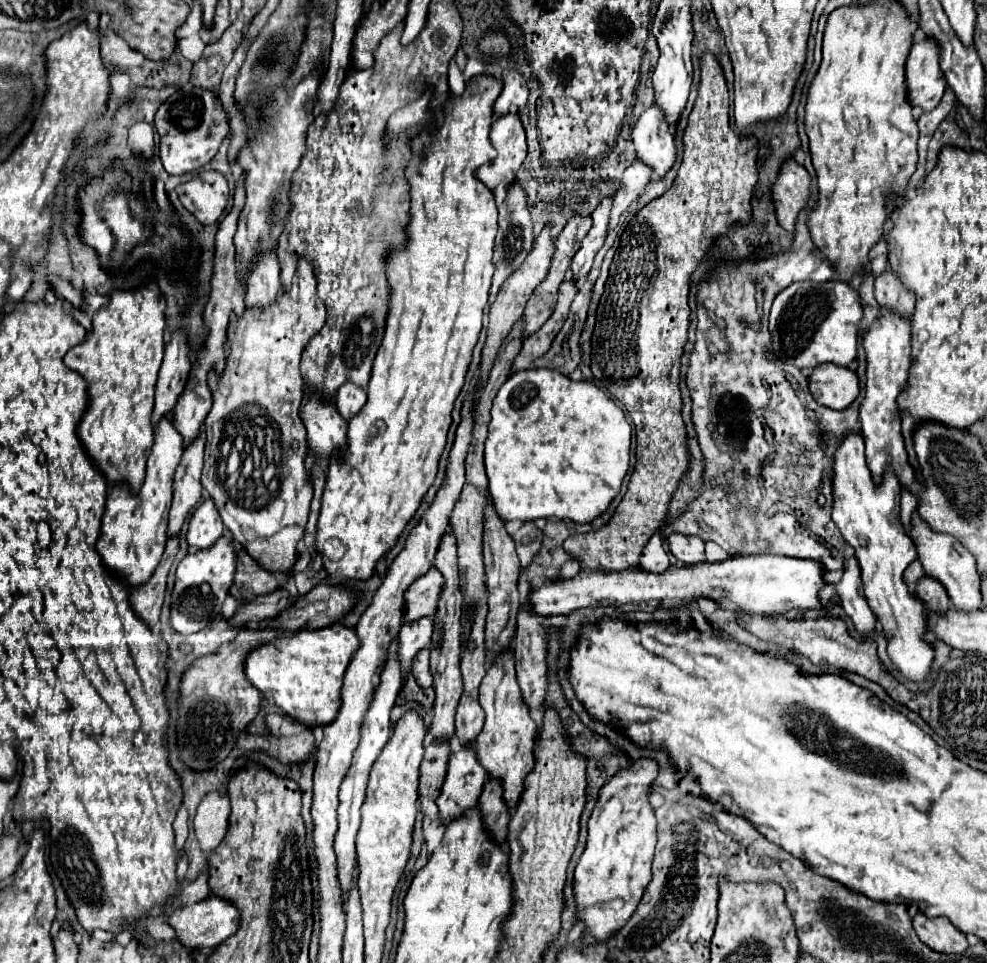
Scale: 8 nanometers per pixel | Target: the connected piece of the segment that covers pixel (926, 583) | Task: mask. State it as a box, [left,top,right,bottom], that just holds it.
[917,577,951,613]

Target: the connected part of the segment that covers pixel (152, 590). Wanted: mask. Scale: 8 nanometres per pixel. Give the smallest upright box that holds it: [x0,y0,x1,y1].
[131,537,179,627]

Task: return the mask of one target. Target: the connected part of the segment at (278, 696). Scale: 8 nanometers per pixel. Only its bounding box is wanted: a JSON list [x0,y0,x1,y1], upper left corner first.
[245,623,359,727]

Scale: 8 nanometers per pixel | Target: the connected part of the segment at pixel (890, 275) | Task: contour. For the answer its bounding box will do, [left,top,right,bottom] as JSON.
[875,269,915,319]

